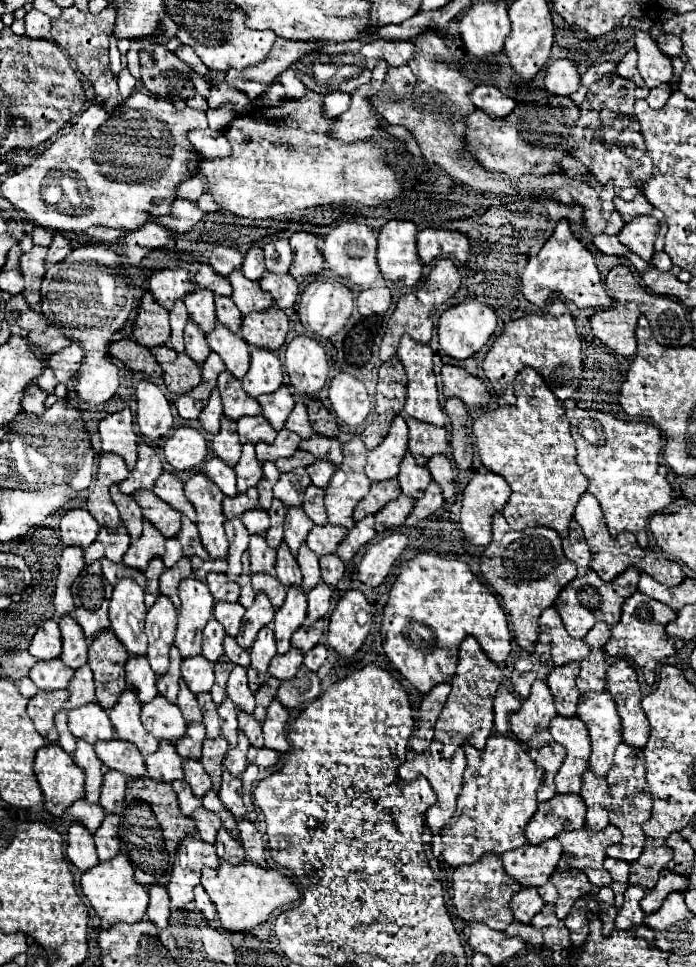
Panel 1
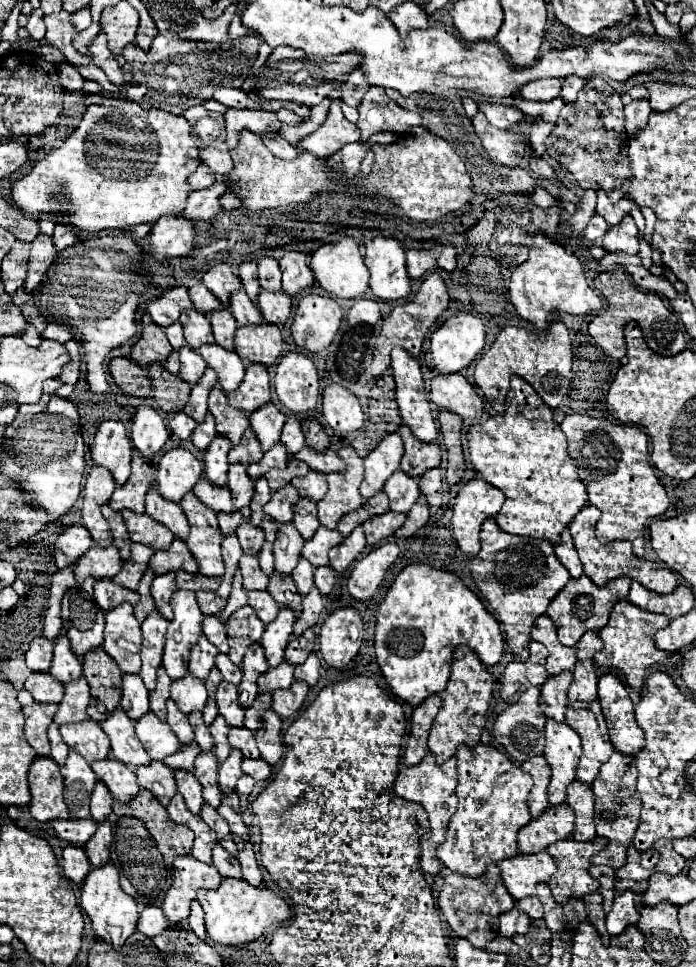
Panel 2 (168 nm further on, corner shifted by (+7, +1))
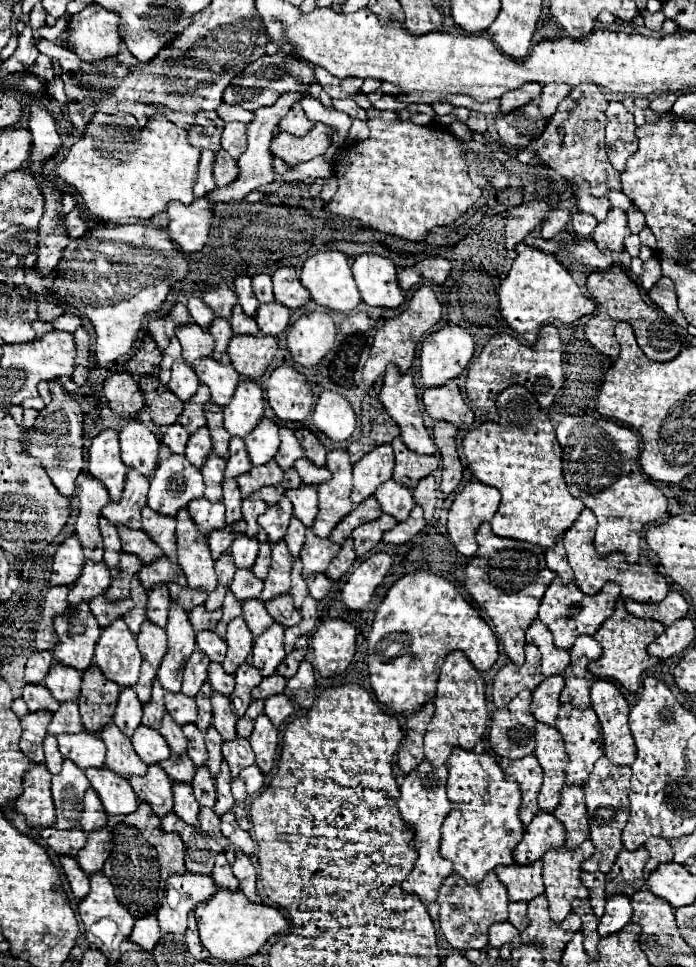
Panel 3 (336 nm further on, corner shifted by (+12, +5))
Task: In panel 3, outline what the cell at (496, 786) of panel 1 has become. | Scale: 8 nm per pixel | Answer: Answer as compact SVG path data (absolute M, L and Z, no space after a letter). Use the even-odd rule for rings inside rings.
M453 748L449 760L447 796L455 802L441 828L441 856L453 862L453 870L469 884L477 884L499 864L513 864L513 848L523 836L519 808L523 802L517 780L505 776L493 754Z

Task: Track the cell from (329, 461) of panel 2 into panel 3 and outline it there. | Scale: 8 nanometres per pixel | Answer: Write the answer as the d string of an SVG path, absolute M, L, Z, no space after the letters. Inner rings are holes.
M299 458L295 464L293 464L301 476L301 480L305 484L321 484L325 480L329 480L331 476L331 470L325 468L325 466L315 466L311 460L307 458Z

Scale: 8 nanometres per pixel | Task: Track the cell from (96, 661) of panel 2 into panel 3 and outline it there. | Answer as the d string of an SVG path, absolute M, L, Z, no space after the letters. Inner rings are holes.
M91 664L83 672L79 710L83 724L89 732L99 732L105 724L111 722L119 700L119 692L119 684L107 680L105 674L95 668L95 664Z

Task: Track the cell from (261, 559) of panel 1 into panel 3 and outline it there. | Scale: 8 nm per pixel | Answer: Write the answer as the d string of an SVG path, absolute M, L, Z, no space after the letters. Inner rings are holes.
M237 568L235 578L229 586L233 590L233 594L237 596L237 600L249 600L249 598L259 598L261 590L263 590L263 580L259 580L253 570L249 568Z

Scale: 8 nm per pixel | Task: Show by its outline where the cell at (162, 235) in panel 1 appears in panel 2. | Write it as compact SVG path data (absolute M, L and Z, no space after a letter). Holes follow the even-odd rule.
M162 216L148 234L150 260L186 256L194 248L194 222L184 216Z

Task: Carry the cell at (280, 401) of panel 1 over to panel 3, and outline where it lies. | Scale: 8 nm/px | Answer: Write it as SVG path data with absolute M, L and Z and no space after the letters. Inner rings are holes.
M263 416L257 426L245 436L245 444L247 444L247 452L249 458L253 462L253 466L257 464L265 464L269 462L279 448L279 434L277 434L279 426L275 420Z

